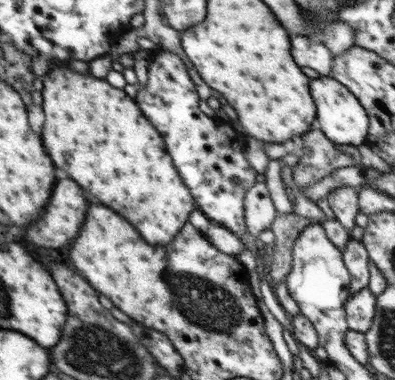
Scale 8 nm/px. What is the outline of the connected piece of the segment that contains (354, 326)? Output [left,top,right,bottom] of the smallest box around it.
[344,287,376,333]

